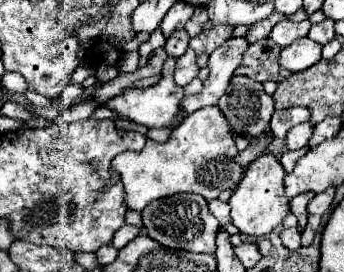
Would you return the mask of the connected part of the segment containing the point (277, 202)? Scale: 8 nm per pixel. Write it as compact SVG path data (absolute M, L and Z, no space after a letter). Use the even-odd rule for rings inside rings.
M263 154L247 166L245 176L241 178L233 196L229 198L231 222L243 234L265 236L285 220L285 216L289 214L289 198L285 196L283 178L285 178L285 170L281 168L281 162L273 154Z

